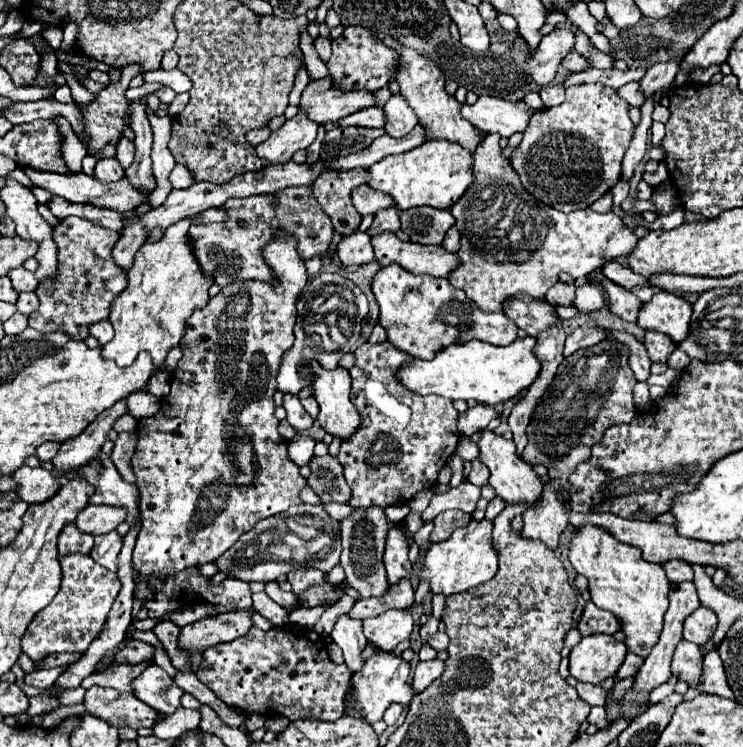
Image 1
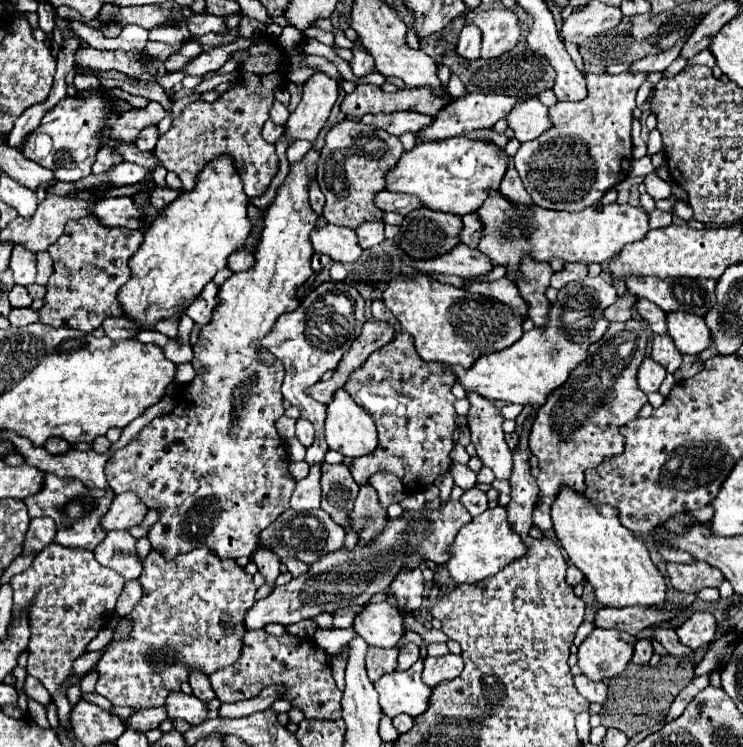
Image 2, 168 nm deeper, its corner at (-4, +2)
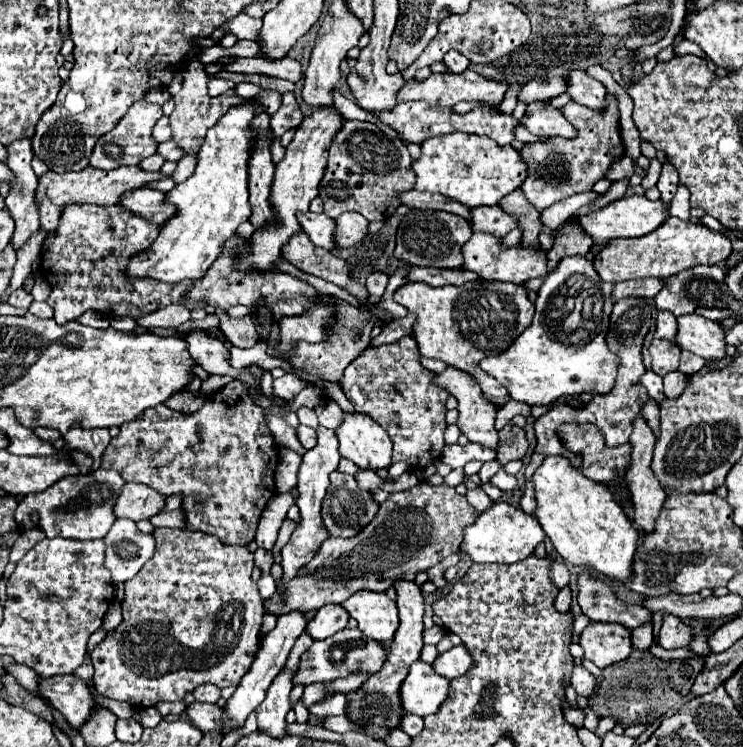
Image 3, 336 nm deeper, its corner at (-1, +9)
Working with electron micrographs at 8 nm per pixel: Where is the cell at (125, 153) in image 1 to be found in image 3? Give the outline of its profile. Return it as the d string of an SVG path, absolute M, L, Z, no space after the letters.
M161 117L153 129L153 137L157 143L163 143L167 139L171 139L171 129L169 129L169 119L167 117Z

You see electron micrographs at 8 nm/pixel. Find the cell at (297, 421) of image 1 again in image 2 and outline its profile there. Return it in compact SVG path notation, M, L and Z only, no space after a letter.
M300 418L296 424L296 438L308 448L314 442L314 426L308 420Z

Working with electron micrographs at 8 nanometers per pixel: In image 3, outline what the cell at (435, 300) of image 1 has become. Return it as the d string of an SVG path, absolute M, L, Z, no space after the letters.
M409 281L395 291L395 301L401 303L403 307L407 307L407 311L417 317L417 321L413 325L413 337L415 337L423 357L441 359L441 361L449 363L451 367L467 371L469 375L473 375L477 379L483 393L489 397L501 399L507 395L507 389L503 389L503 385L499 385L491 375L487 375L479 367L479 361L483 357L503 353L507 349L507 345L511 345L523 333L523 329L527 329L531 325L535 307L527 299L527 289L523 285L501 283L501 281L475 281L475 283L465 283L461 287L431 287L431 285L423 285L421 281Z

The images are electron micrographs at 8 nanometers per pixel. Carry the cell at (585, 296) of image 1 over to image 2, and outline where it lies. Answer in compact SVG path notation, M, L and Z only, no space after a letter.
M582 278L566 284L558 290L556 302L550 304L548 322L542 328L532 328L522 334L522 338L502 352L492 352L480 356L474 362L474 368L464 370L462 366L452 366L456 376L460 378L464 390L478 392L486 400L504 402L504 404L530 404L542 406L546 398L560 388L570 372L588 358L588 346L598 342L606 328L608 320L604 320L604 310L614 304L618 298L612 284L598 278Z

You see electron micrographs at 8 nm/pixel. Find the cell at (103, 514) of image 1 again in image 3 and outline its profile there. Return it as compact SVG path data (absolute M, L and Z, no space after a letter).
M125 483L117 497L113 513L115 517L141 521L157 515L163 509L163 505L165 505L165 497L153 491L151 487L141 483Z

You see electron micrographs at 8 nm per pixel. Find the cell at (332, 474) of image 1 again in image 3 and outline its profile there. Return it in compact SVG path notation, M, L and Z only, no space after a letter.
M341 471L331 473L331 485L323 499L323 523L329 535L353 537L357 535L377 513L379 505L373 503L371 493L361 491L353 475Z

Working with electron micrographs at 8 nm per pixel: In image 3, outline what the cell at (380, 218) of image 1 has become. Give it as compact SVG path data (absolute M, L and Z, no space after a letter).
M343 213L335 221L337 221L335 241L339 247L357 245L359 241L363 241L369 235L369 223L359 213Z

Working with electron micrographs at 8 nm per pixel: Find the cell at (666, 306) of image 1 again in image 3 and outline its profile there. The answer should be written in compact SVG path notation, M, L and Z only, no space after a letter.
M687 315L677 319L677 345L703 359L725 357L725 333L715 321L707 321L699 315Z

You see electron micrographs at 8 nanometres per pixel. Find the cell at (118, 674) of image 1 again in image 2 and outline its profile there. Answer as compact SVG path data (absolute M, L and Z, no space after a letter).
M194 548L186 554L178 554L172 560L166 560L160 550L150 550L138 582L142 586L142 598L134 610L126 614L132 630L128 638L112 640L96 666L96 692L108 698L114 706L128 706L132 710L164 706L170 690L180 690L180 684L188 682L192 670L200 670L202 674L210 676L216 670L234 664L242 654L242 640L246 636L244 616L256 602L256 586L252 576L246 574L236 560L222 560L210 548Z

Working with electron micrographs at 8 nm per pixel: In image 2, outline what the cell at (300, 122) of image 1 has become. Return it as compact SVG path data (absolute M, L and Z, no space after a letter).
M314 72L304 84L300 104L286 122L286 136L312 142L328 120L330 110L338 100L338 92L340 84L336 78L324 72Z

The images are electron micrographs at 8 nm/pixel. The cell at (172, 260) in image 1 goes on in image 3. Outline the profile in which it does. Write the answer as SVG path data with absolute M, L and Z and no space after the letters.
M251 103L251 105L239 105L239 107L231 107L229 113L225 113L221 117L221 121L217 121L215 127L211 127L207 131L205 143L197 153L197 167L195 173L185 181L175 185L175 189L171 189L165 197L167 203L175 205L175 217L167 219L161 225L159 237L153 241L153 245L137 255L131 255L129 263L127 263L127 277L135 279L135 277L151 277L157 281L165 281L165 283L179 283L185 279L199 279L203 277L203 273L207 273L207 269L211 267L211 263L219 257L219 253L223 253L223 245L235 235L235 229L245 223L251 217L251 205L249 205L249 193L247 193L247 159L249 159L249 147L251 147L251 137L247 133L247 125L253 119L253 115L257 111L263 111L263 107L259 103Z

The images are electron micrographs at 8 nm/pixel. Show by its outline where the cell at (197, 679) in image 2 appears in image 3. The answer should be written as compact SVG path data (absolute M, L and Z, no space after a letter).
M199 685L195 691L193 691L193 697L197 701L207 701L207 703L217 703L219 701L219 687L215 685Z

